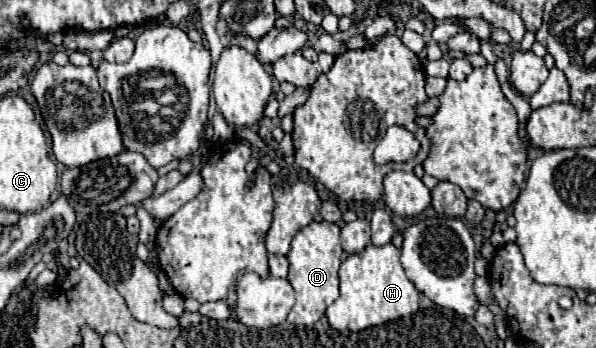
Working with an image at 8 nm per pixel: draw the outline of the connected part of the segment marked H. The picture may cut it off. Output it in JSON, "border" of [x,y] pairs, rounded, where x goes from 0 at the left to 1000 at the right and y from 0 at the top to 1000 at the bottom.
{"border":[[[658,698],[648,710],[617,704],[607,727],[587,733],[567,779],[570,853],[547,888],[547,917],[564,951],[611,951],[701,894],[705,842],[695,813],[681,796],[671,761],[671,716]]]}

